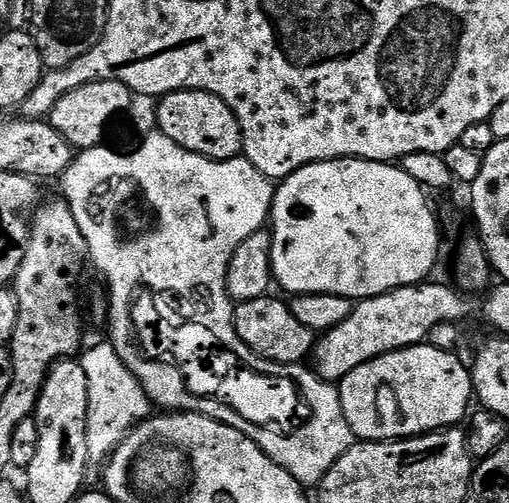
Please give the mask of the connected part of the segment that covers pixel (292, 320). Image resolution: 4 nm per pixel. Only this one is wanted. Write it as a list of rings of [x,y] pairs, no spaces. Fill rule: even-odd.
[[[270,295],[256,301],[244,301],[234,309],[232,331],[239,343],[243,343],[252,353],[273,363],[301,364],[311,358],[316,342],[315,332],[309,331],[296,317],[292,317],[289,302],[274,299]]]

